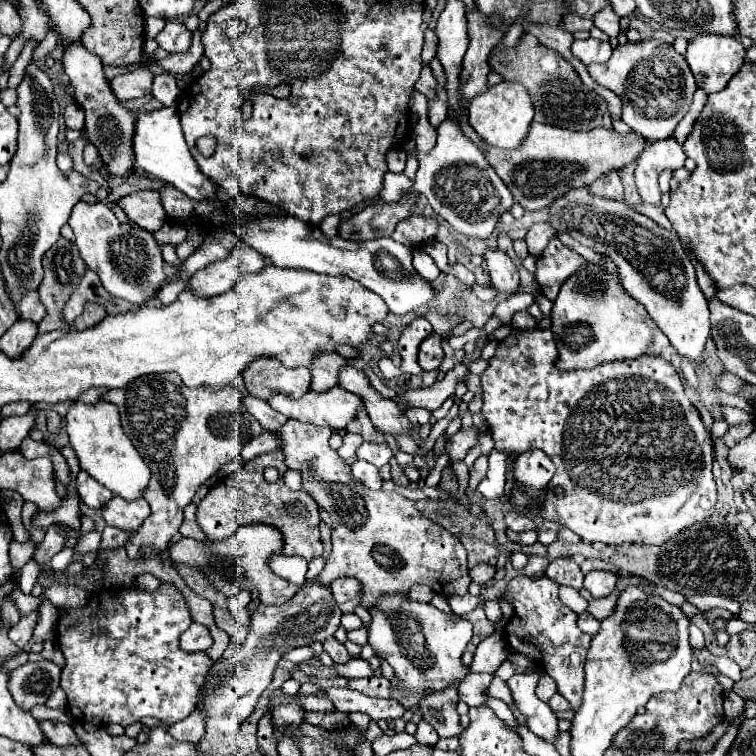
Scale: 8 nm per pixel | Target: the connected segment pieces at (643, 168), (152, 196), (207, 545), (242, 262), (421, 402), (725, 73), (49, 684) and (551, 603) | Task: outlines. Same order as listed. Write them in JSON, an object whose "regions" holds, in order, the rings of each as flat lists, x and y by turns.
{"regions":[[[674,137,656,141,644,149,640,159,636,161,636,187,638,195,644,203,658,205,660,203,660,189,658,189,658,175,664,169,678,169,686,161,682,145,676,143]],[[136,191,132,195,126,195,118,201,118,205,126,211,128,219,146,231,158,231,168,219,160,201,158,191]],[[252,523,252,525,242,525,238,527,228,539,224,541,196,541,196,539,180,539,178,543,170,545,170,553,168,559,174,563,182,563,182,565,190,565,190,567,198,567,204,573,204,579,210,583,210,587,226,597,236,595,238,591,242,591,242,587,246,591,258,589,260,593,260,601,264,605,280,605,286,603,288,599,292,599,292,595,298,591,296,585,284,581,282,577,278,577,276,573,272,573,268,561,284,547,284,539,282,533,272,527,272,525,264,525,264,523]],[[238,241,226,259,214,261,196,271,196,279,192,279,188,287,198,291,198,295,220,295,224,291,230,291,240,275,260,271,264,265,266,259,256,249,248,247,244,241]],[[458,363,450,373,446,373,446,377,442,381,436,381,432,387,424,387,424,389,412,389,412,391,404,391,396,397,392,397,398,405,404,405,408,409,414,407,424,407,428,411,438,409,448,397,454,395,454,387,458,381,464,381,468,373,468,367]],[[698,35,698,37,690,39,690,43,688,43,686,61,696,77,698,87,706,95,710,95,710,93,716,93,726,87,728,79,742,67,744,53,746,53,746,49,742,47,742,43,738,39,724,39,720,35]],[[36,661,26,663,12,671,10,689,12,697,20,707,32,709,34,705,46,703,48,695,52,695,60,685,60,665,54,661]],[[516,575,510,579,508,591,514,597,514,615,504,633,510,651,526,655,550,677,554,677,558,691,562,691,576,711,576,707,580,707,580,691,584,689,584,659,592,637,578,629,578,615,560,601,558,587,560,585,548,577,530,579,526,575]]]}

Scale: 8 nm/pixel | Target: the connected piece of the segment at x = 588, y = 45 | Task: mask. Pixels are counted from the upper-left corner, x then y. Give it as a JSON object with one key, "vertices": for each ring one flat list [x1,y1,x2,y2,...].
{"vertices":[[586,39,586,41,574,41,572,43,572,53,584,63,584,65,590,65,590,63,604,63,610,59,612,55,612,47,610,43,604,43,604,41,598,41,598,39]]}

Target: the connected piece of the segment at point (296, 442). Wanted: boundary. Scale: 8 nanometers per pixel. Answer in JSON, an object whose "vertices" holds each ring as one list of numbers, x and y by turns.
{"vertices":[[288,419,278,435,284,443,282,451,286,455,286,465,302,473,304,491,312,495,334,521,332,551,326,567,318,575,324,585,346,575,360,579,364,587,360,605,364,609,370,609,380,595,406,595,412,585,428,585,442,597,468,593,472,579,466,567,466,549,460,539,426,519,416,509,414,501,394,491,372,491,354,479,350,465,328,445,332,435,330,427]]}

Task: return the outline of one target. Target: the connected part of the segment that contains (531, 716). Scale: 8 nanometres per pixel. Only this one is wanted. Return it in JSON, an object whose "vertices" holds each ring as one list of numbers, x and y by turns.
{"vertices":[[512,675,506,685,510,687,510,693,514,697,514,703,518,711,526,717,528,729,536,735,542,735,550,743,554,743,558,733,558,719,548,703,540,701,536,697,536,685,538,675]]}

